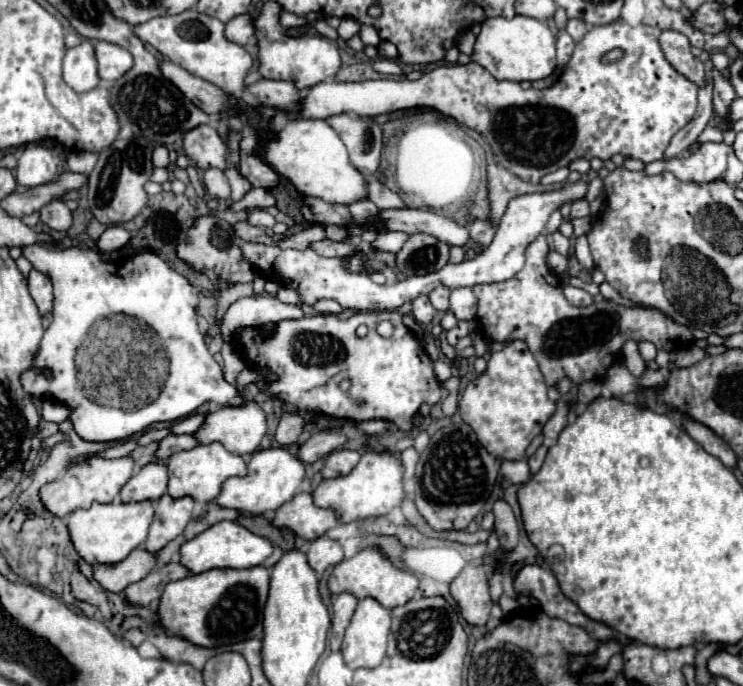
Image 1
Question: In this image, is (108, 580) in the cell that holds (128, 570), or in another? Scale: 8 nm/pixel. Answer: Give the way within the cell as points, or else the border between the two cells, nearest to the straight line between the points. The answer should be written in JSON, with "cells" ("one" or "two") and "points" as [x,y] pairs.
{"cells":"one","points":[[118,573]]}

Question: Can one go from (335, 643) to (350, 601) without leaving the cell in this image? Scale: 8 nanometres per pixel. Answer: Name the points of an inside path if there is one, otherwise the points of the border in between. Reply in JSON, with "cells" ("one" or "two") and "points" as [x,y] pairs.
{"cells":"one","points":[[342,622]]}

